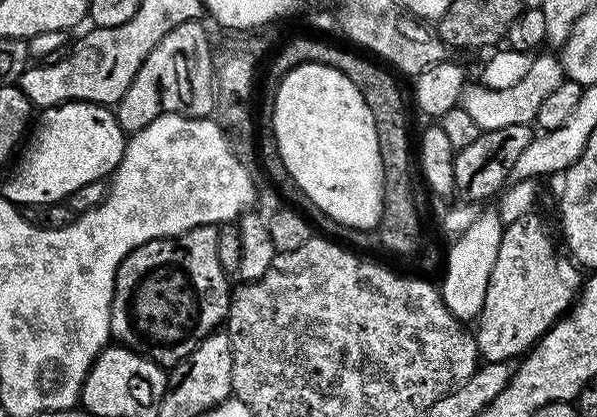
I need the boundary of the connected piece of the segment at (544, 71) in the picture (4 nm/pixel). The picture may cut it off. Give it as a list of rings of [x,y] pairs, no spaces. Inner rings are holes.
[[[542,55],[535,58],[528,69],[528,77],[524,81],[519,81],[517,85],[511,85],[508,89],[492,89],[481,85],[467,86],[463,90],[460,106],[468,109],[469,115],[480,125],[483,131],[492,129],[504,129],[508,125],[533,124],[536,113],[540,113],[540,105],[544,102],[544,97],[552,93],[564,78],[561,62],[550,55]]]

